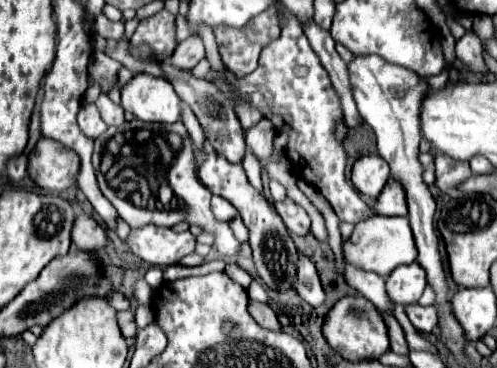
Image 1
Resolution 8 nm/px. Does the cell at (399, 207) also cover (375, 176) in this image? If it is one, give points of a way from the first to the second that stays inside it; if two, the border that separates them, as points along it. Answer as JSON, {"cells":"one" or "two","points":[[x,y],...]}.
{"cells":"two","points":[[372,202],[377,200],[390,176]]}

